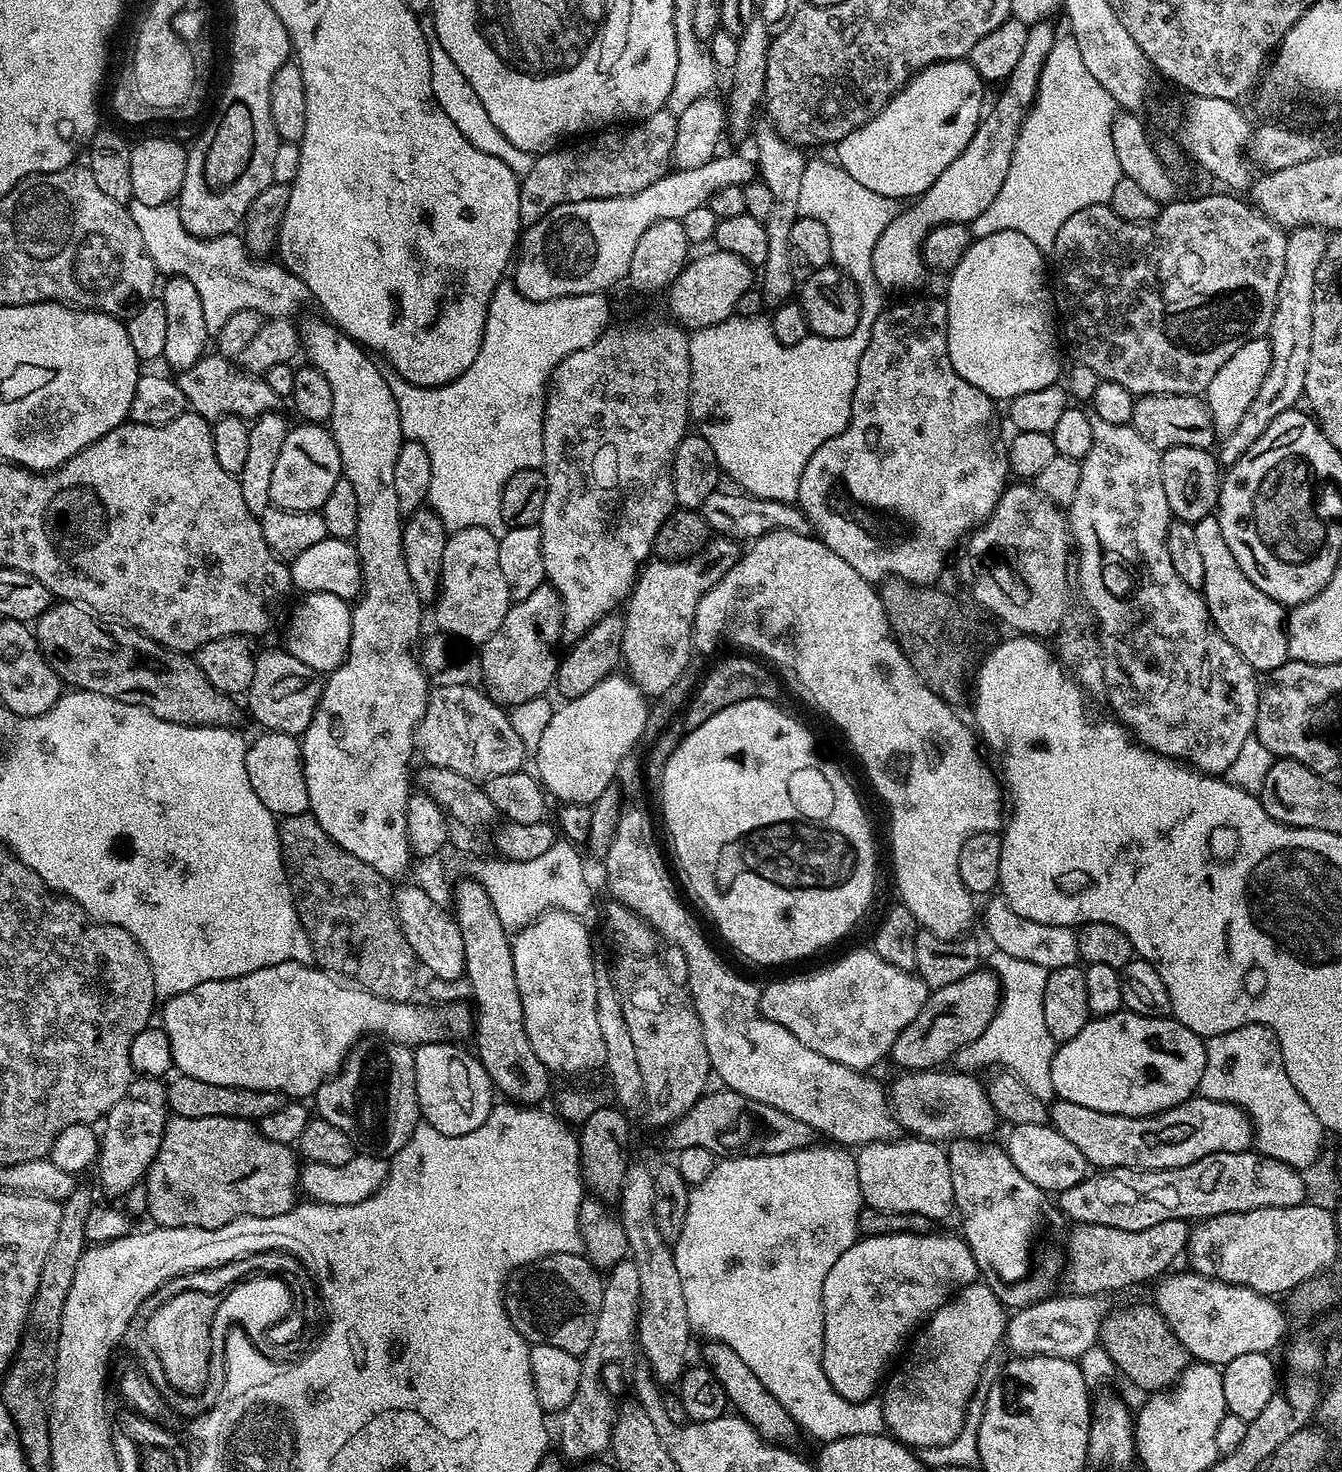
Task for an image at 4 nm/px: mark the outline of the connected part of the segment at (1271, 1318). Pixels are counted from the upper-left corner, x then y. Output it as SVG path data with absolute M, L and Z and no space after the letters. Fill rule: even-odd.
M1191 1270L1175 1272L1165 1275L1155 1285L1154 1307L1166 1318L1170 1330L1186 1346L1193 1361L1223 1366L1242 1354L1271 1353L1272 1348L1281 1347L1288 1316L1273 1297L1258 1294L1258 1290L1246 1286L1218 1282Z

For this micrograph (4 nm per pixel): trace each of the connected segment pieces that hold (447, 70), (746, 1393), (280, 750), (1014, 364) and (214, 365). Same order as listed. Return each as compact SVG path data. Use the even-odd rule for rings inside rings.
M429 43L428 49L430 50L430 90L434 90L434 98L438 102L438 106L442 106L446 118L450 118L450 122L454 122L454 126L458 126L462 138L466 138L466 142L470 142L470 146L478 146L478 150L482 150L482 154L490 154L494 158L506 162L506 166L510 166L510 170L517 178L523 178L526 174L530 174L530 166L534 159L533 153L518 150L518 146L514 146L514 142L510 142L510 138L506 138L506 134L502 134L502 130L498 130L498 126L494 126L490 114L486 114L486 106L482 106L478 94L474 94L474 86L470 86L470 82L466 82L462 70L458 70L458 66L454 66L450 54L446 54L446 50L442 50L440 44Z
M708 1340L705 1345L703 1363L714 1374L714 1378L718 1378L722 1390L726 1390L729 1405L742 1419L750 1422L750 1426L754 1426L754 1430L760 1435L761 1440L781 1446L791 1445L791 1440L798 1436L794 1418L790 1418L790 1414L784 1409L782 1402L778 1402L778 1398L774 1398L774 1394L770 1394L770 1390L766 1390L766 1386L762 1386L758 1374L754 1374L754 1370L750 1370L750 1366L746 1366L746 1362L742 1362L742 1358L738 1358L738 1353L730 1350L730 1346L717 1340Z
M264 730L259 734L261 736L256 741L248 744L246 754L246 774L250 778L250 786L254 786L254 794L258 794L262 806L266 806L266 810L270 810L277 818L308 812L308 791L300 740L281 732Z
M1002 230L998 234L973 239L962 262L958 262L948 277L946 303L950 362L954 370L958 370L958 374L962 374L970 386L978 386L982 394L996 402L1007 402L1018 394L1037 392L1061 379L1061 345L1054 323L1054 296L1050 291L1046 256L1038 246L1034 246L1034 242L1030 242L1030 238L1026 238L1026 234Z
M205 354L201 360L194 362L194 366L176 372L174 379L178 390L182 390L182 394L186 398L188 408L197 412L199 416L205 416L209 422L221 420L223 416L237 416L251 422L257 416L277 411L281 407L279 404L282 404L282 397L274 394L274 390L270 390L270 386L264 381L263 375L245 372L243 368L233 363L229 357L219 354Z

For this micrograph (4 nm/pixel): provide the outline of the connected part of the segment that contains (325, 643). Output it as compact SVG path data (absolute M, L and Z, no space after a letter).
M307 593L294 608L286 628L285 651L303 665L327 674L344 664L351 636L351 605L336 594Z

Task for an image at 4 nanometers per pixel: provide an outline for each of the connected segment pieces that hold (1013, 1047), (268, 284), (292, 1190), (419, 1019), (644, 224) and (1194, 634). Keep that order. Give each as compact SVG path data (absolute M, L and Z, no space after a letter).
M993 951L991 971L999 977L1001 998L997 1012L982 1036L969 1045L958 1049L954 1064L960 1070L999 1066L1003 1071L1013 1072L1038 1099L1051 1101L1056 1096L1054 1082L1050 1078L1050 1066L1058 1043L1050 1036L1043 1014L1043 991L1046 988L1049 969L1035 962L1014 958L1005 952Z
M132 200L127 209L130 218L134 218L134 226L138 226L138 234L142 234L142 242L146 242L146 254L150 254L157 273L190 278L194 282L198 298L202 298L202 315L206 317L209 334L222 330L226 318L238 314L238 310L254 310L265 318L292 318L296 307L310 300L302 278L279 262L264 264L268 262L253 258L239 235L201 238L190 234L182 226L180 209L175 203L146 206Z
M172 1116L164 1131L164 1137L160 1143L158 1154L154 1158L152 1165L148 1168L146 1177L149 1192L148 1210L154 1210L154 1214L151 1217L153 1221L163 1220L164 1223L176 1222L176 1228L221 1228L222 1226L226 1226L226 1222L230 1222L239 1216L270 1218L278 1214L286 1214L291 1208L295 1208L298 1203L298 1185L300 1183L301 1167L302 1164L298 1159L297 1153L289 1145L270 1142L270 1138L262 1135L255 1123L243 1120L242 1118L226 1118L225 1116L219 1116L218 1118L182 1118L181 1116Z
M282 962L274 966L266 966L262 970L254 970L245 976L230 978L229 980L211 980L202 982L190 990L186 990L177 996L167 997L164 1004L164 1021L162 1027L164 1033L170 1038L170 1050L172 1051L172 1062L175 1071L182 1076L198 1078L198 1082L214 1082L214 1086L230 1086L231 1088L249 1088L250 1090L274 1090L280 1092L286 1098L312 1098L321 1086L331 1076L335 1076L340 1070L341 1064L348 1056L348 1052L356 1045L358 1040L363 1040L369 1034L377 1037L393 1040L399 1044L419 1046L422 1044L447 1044L449 1042L464 1042L474 1032L474 1012L471 1007L464 1004L448 1004L452 1002L440 1002L437 1008L427 1008L424 1004L417 1002L405 1002L402 1000L386 1000L381 996L375 996L351 982L345 982L330 972L325 972L319 966L311 963L299 964L298 962Z
M717 154L710 162L702 162L702 166L670 170L658 182L646 186L646 190L638 190L638 194L556 204L541 220L523 229L514 256L514 287L531 300L607 293L608 288L627 277L634 246L638 246L638 238L654 222L683 222L690 210L705 207L722 186L743 186L755 181L757 176L758 169L751 155Z
M1093 415L1090 427L1094 429L1094 442L1090 442L1090 454L1086 454L1080 461L1078 494L1074 494L1074 502L1067 505L1066 515L1070 540L1074 545L1074 572L1075 575L1076 572L1080 575L1079 595L1084 603L1091 606L1092 612L1096 615L1096 631L1104 655L1104 686L1108 704L1116 711L1113 712L1115 719L1131 730L1139 743L1154 752L1161 752L1163 756L1179 760L1198 772L1220 776L1227 773L1230 762L1238 758L1238 750L1246 747L1256 731L1261 690L1258 673L1246 662L1246 658L1242 658L1242 654L1238 654L1238 650L1234 650L1234 646L1230 646L1230 642L1226 642L1226 638L1222 638L1222 634L1210 618L1203 595L1197 589L1186 586L1186 582L1178 578L1178 573L1170 563L1170 550L1166 550L1166 530L1174 517L1170 510L1170 502L1166 502L1166 489L1162 486L1161 449L1150 446L1150 442L1146 442L1146 438L1142 438L1142 434L1138 434L1138 430L1134 430L1131 424L1113 426L1112 423L1102 422L1102 418Z

